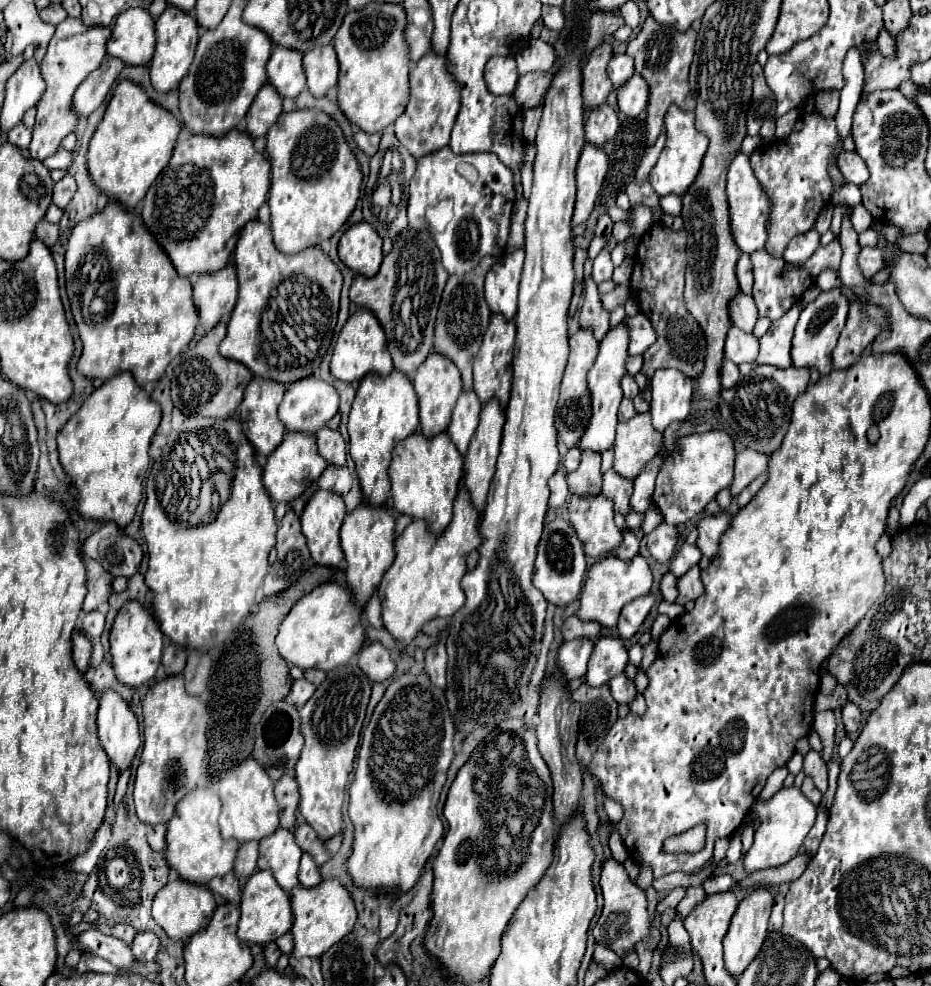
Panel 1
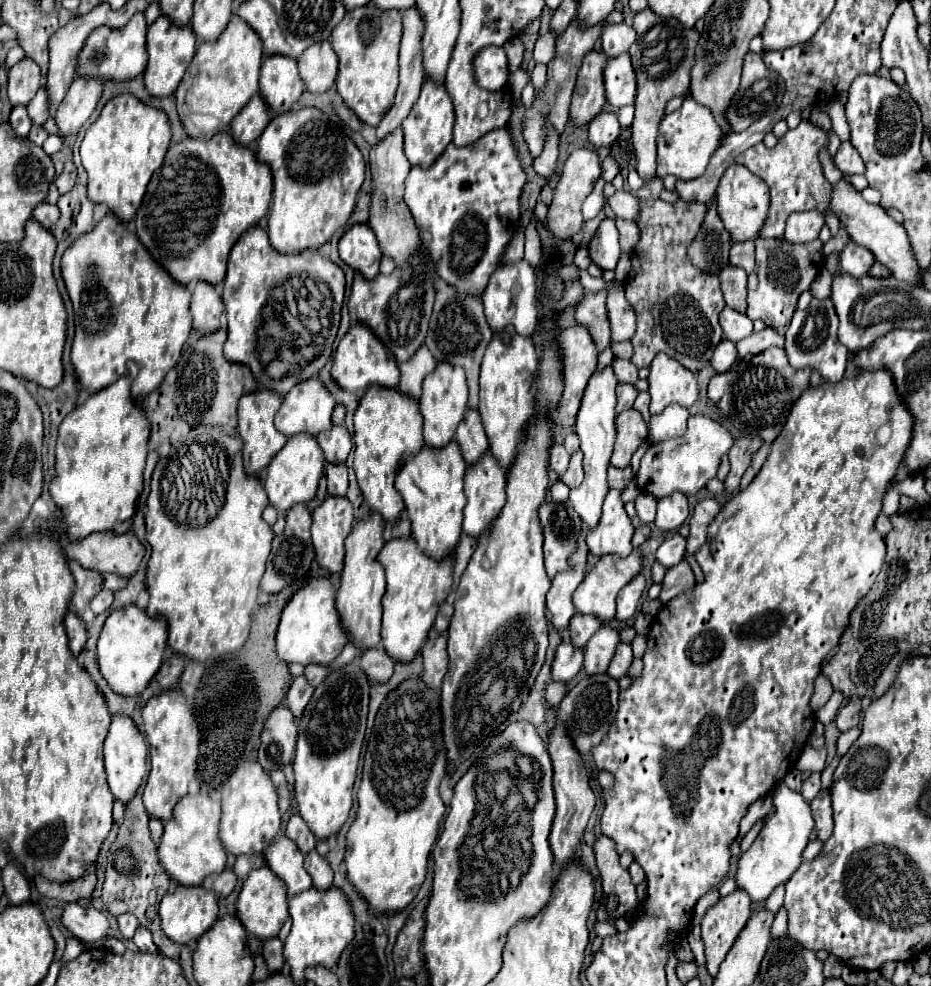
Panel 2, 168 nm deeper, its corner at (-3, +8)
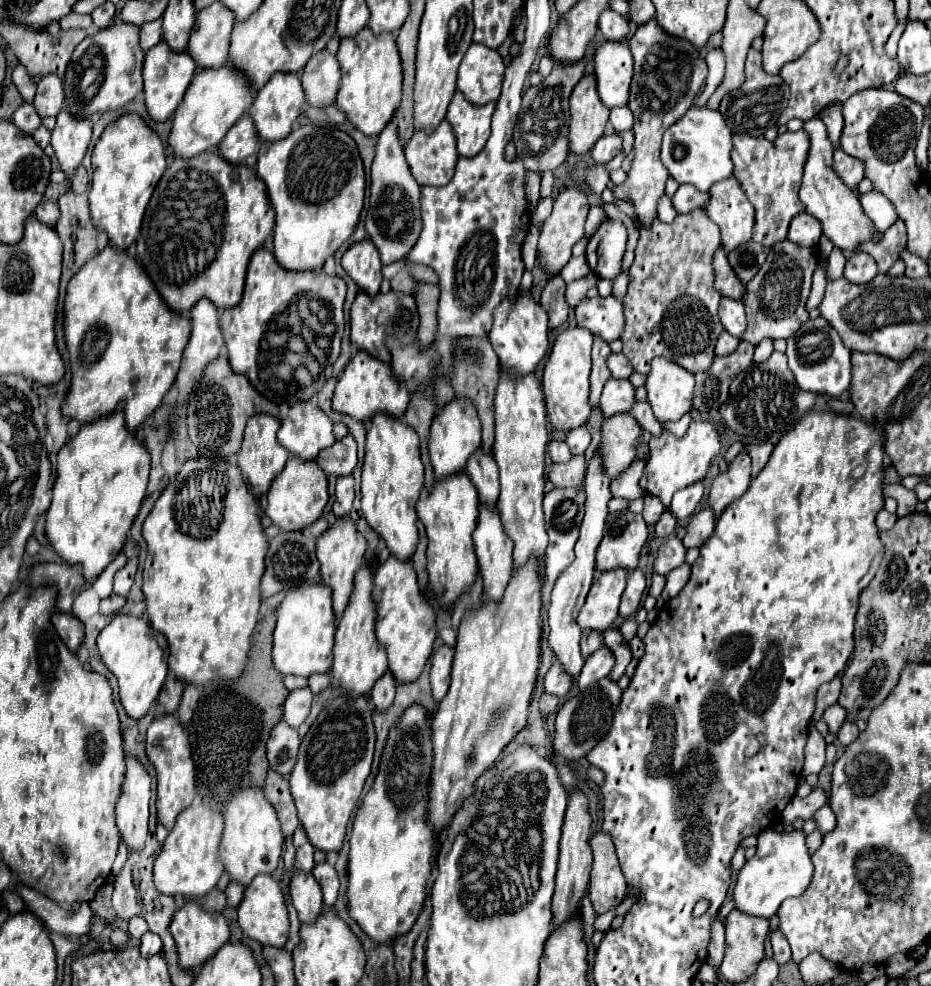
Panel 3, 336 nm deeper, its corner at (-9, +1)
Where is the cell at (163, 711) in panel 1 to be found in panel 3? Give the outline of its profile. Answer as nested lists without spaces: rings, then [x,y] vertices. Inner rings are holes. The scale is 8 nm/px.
[[[163,714],[151,722],[147,730],[145,746],[147,746],[147,756],[157,772],[157,802],[155,802],[157,818],[167,830],[171,830],[177,814],[185,810],[187,806],[191,806],[193,796],[197,792],[195,790],[195,764],[191,758],[189,738],[175,714]]]

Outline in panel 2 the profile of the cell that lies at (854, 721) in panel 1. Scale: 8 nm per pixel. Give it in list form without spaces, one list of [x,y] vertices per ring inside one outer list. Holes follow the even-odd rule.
[[[851,699],[847,705],[843,705],[837,713],[837,719],[835,719],[835,725],[837,729],[843,733],[851,727],[857,727],[859,725],[859,719],[861,719],[861,705],[857,699]]]

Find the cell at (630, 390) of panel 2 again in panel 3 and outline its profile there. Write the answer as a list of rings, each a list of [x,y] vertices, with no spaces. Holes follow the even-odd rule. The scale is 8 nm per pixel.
[[[609,378],[603,388],[599,406],[605,414],[605,418],[611,418],[615,414],[629,414],[629,410],[633,408],[635,402],[637,402],[635,400],[635,386],[629,380]]]

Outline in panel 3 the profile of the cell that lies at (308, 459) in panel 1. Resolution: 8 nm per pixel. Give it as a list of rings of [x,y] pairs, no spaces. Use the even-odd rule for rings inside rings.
[[[289,458],[281,476],[277,476],[277,480],[273,480],[273,484],[267,492],[265,516],[269,516],[273,520],[273,524],[285,532],[301,530],[307,524],[315,522],[323,514],[327,500],[329,500],[327,474],[321,470],[317,460],[313,460],[313,464],[301,464],[301,460]]]

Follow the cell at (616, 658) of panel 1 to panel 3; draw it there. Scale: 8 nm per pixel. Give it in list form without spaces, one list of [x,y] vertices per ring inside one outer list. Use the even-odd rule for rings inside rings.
[[[601,646],[593,656],[589,656],[585,660],[585,666],[583,666],[583,670],[581,670],[579,678],[577,678],[579,688],[585,690],[589,684],[609,676],[613,664],[615,664],[615,656],[609,652],[607,646]]]

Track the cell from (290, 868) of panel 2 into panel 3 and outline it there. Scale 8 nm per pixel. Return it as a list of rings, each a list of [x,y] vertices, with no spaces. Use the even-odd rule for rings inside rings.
[[[293,872],[291,876],[291,898],[301,922],[313,922],[323,908],[321,886],[307,872]]]

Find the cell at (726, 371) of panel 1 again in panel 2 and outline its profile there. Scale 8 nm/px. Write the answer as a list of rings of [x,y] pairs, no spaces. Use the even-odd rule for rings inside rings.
[[[721,339],[721,343],[715,347],[713,357],[711,357],[711,365],[717,373],[723,373],[727,369],[731,369],[731,365],[737,361],[737,349],[735,343],[731,343],[729,339]]]

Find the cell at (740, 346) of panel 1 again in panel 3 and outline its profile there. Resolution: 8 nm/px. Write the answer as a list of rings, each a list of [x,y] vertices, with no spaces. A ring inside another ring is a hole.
[[[723,298],[721,306],[719,306],[719,318],[721,318],[721,324],[725,326],[725,330],[729,334],[733,334],[737,338],[743,336],[743,332],[747,328],[747,316],[743,310],[743,302]]]

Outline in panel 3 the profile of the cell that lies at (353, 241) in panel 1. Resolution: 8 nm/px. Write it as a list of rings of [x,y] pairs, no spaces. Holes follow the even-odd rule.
[[[365,238],[361,242],[355,242],[341,258],[341,264],[345,272],[351,276],[351,280],[369,296],[375,296],[379,292],[383,274],[381,274],[381,260],[375,244]]]

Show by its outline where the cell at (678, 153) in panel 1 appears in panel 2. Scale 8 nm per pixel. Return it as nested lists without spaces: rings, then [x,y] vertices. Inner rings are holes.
[[[687,97],[683,101],[683,105],[673,111],[667,113],[663,117],[663,121],[659,123],[659,137],[657,137],[657,177],[665,177],[665,175],[673,175],[677,179],[697,179],[705,173],[709,157],[715,149],[719,149],[723,145],[723,129],[719,127],[717,121],[693,121],[693,113],[695,109],[705,107],[699,105],[695,99]],[[681,115],[689,117],[689,121],[681,121]]]

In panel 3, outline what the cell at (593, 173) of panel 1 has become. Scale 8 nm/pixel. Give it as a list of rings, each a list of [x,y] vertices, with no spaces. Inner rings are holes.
[[[571,186],[567,190],[561,190],[551,216],[541,226],[541,238],[539,238],[539,254],[541,254],[541,266],[547,274],[555,276],[559,270],[569,262],[573,246],[583,238],[585,234],[585,220],[589,212],[589,192],[583,186]]]

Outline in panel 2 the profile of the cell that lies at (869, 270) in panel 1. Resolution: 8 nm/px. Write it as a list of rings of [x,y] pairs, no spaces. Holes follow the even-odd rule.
[[[853,241],[845,245],[845,249],[841,251],[841,261],[839,261],[839,267],[841,271],[853,275],[853,277],[861,277],[869,271],[869,267],[873,265],[875,257],[869,249],[861,247],[861,245],[855,245]]]

